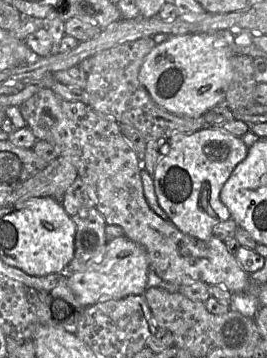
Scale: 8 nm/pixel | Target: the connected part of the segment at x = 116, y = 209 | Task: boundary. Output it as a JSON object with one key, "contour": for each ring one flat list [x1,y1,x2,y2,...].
{"contour":[[43,88,19,106,26,125,38,140,51,143,59,151,60,157,68,159,77,169,78,176,90,185,97,196,96,209,105,219,106,225,118,225,124,235,141,245,147,253,149,268,161,279,176,285,185,285,194,281,203,281,209,285,220,285,230,293,249,290,251,285,248,274,231,254,225,243,216,236,200,240,181,232,170,221,162,220,148,205,140,177,140,160,131,144,119,129,119,123,112,117,96,112,82,102,72,102,57,96,51,89]]}

